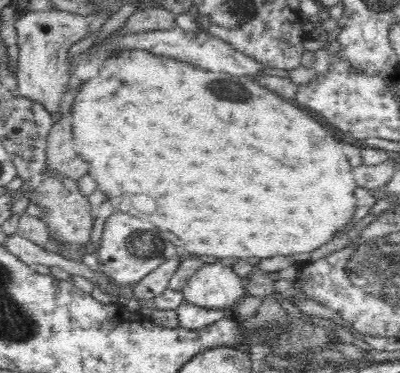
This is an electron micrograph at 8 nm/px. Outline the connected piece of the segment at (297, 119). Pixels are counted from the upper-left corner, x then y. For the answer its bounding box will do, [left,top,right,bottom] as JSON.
[70,50,359,261]

